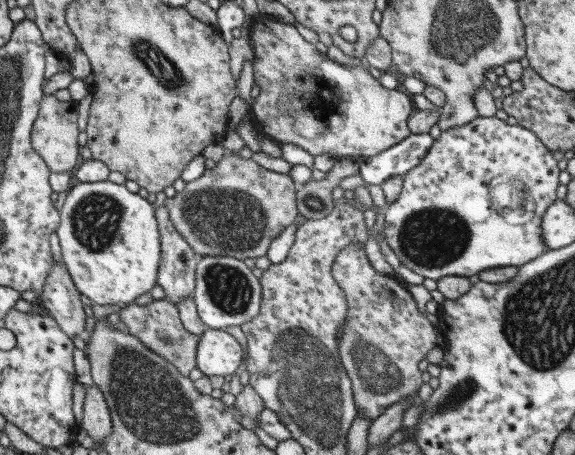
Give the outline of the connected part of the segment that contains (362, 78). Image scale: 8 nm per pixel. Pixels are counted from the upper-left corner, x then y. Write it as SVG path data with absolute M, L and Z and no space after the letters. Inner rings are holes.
M277 17L276 21L271 21L270 19L256 21L252 24L251 29L250 38L254 53L252 67L254 68L255 83L260 88L260 93L258 97L254 99L254 105L252 105L253 115L251 119L258 133L281 143L293 143L294 145L298 145L298 147L301 147L304 151L308 151L308 153L313 156L326 153L332 157L355 158L360 155L366 157L378 155L378 153L386 151L389 147L400 143L405 137L412 134L407 124L408 117L410 117L410 113L412 113L411 97L407 96L404 91L399 91L397 89L390 91L390 89L384 88L378 79L374 79L369 71L363 69L361 66L350 68L348 64L338 64L330 60L327 55L320 53L315 45L308 43L294 26L282 23L279 17Z

